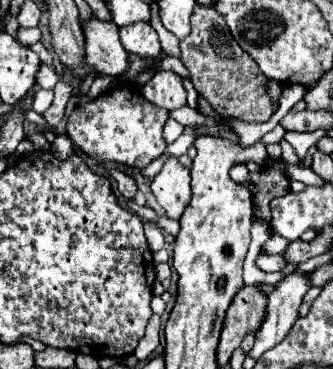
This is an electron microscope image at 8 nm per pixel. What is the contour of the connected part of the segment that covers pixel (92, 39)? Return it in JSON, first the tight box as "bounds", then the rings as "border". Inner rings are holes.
{"bounds":[82,18,128,78],"border":[[[92,18],[82,24],[86,36],[86,64],[96,72],[118,78],[128,70],[128,52],[120,46],[118,26]]]}

